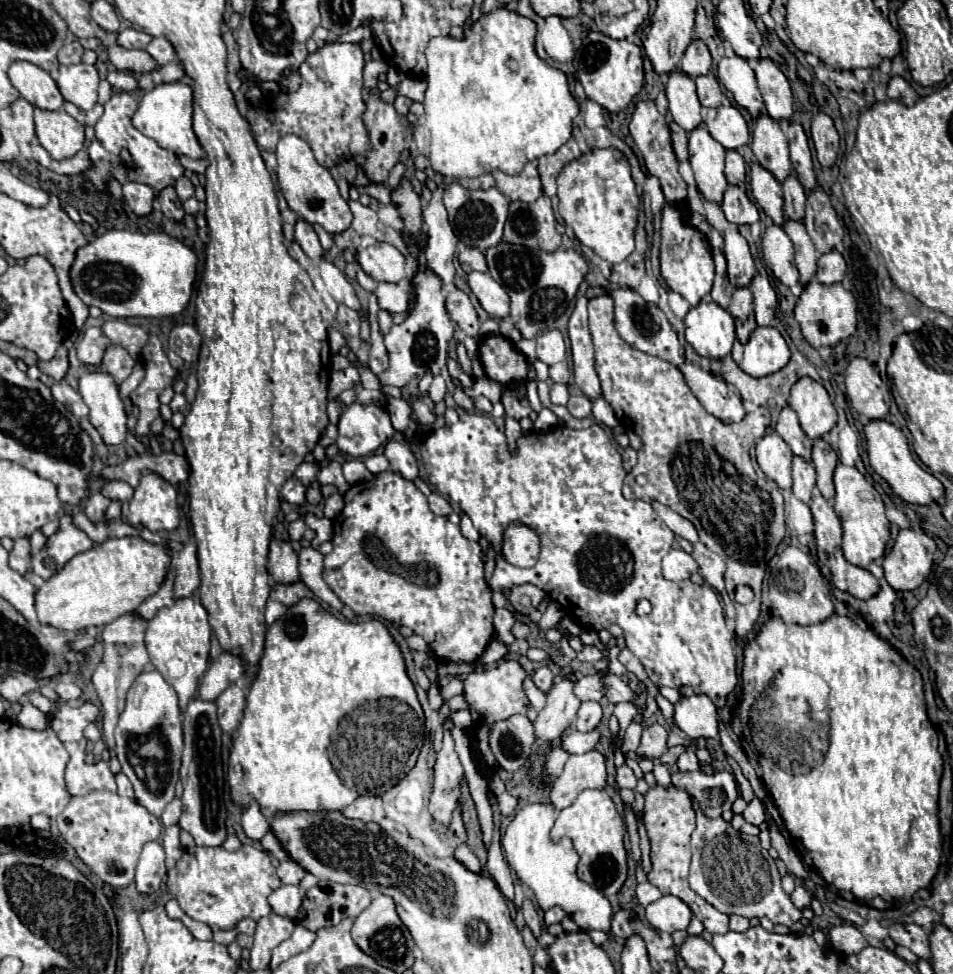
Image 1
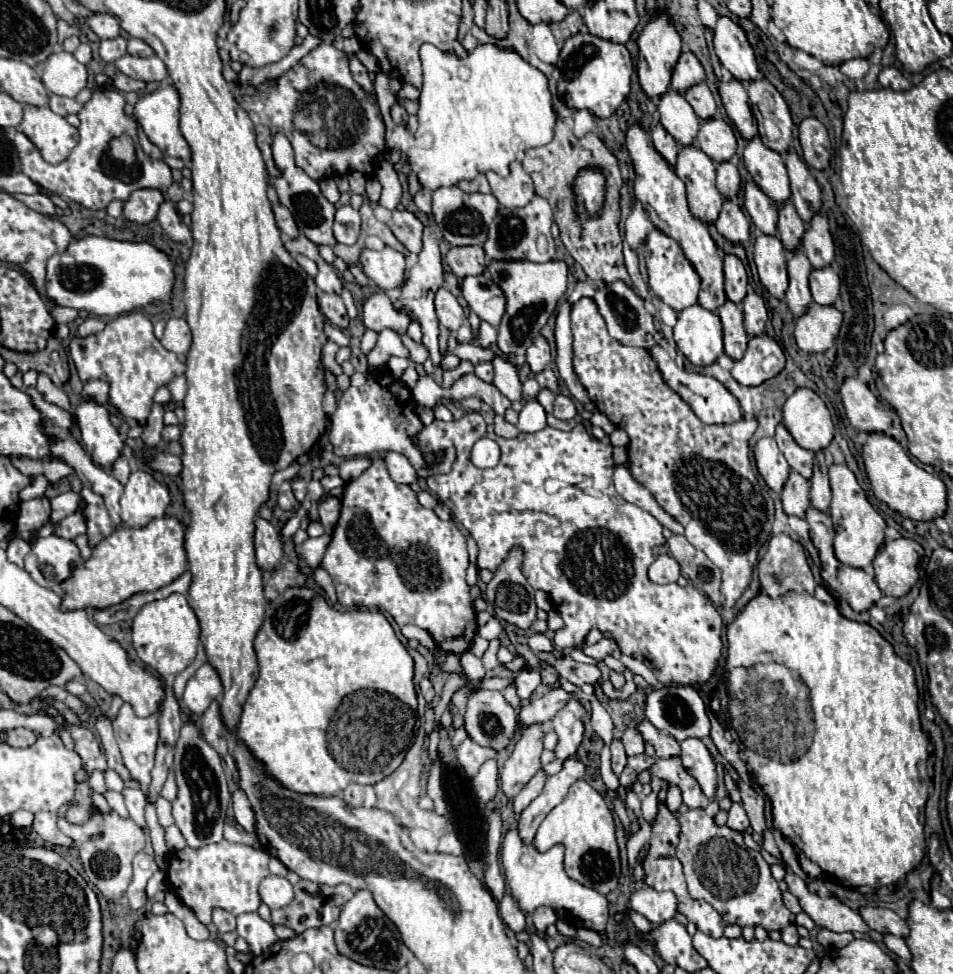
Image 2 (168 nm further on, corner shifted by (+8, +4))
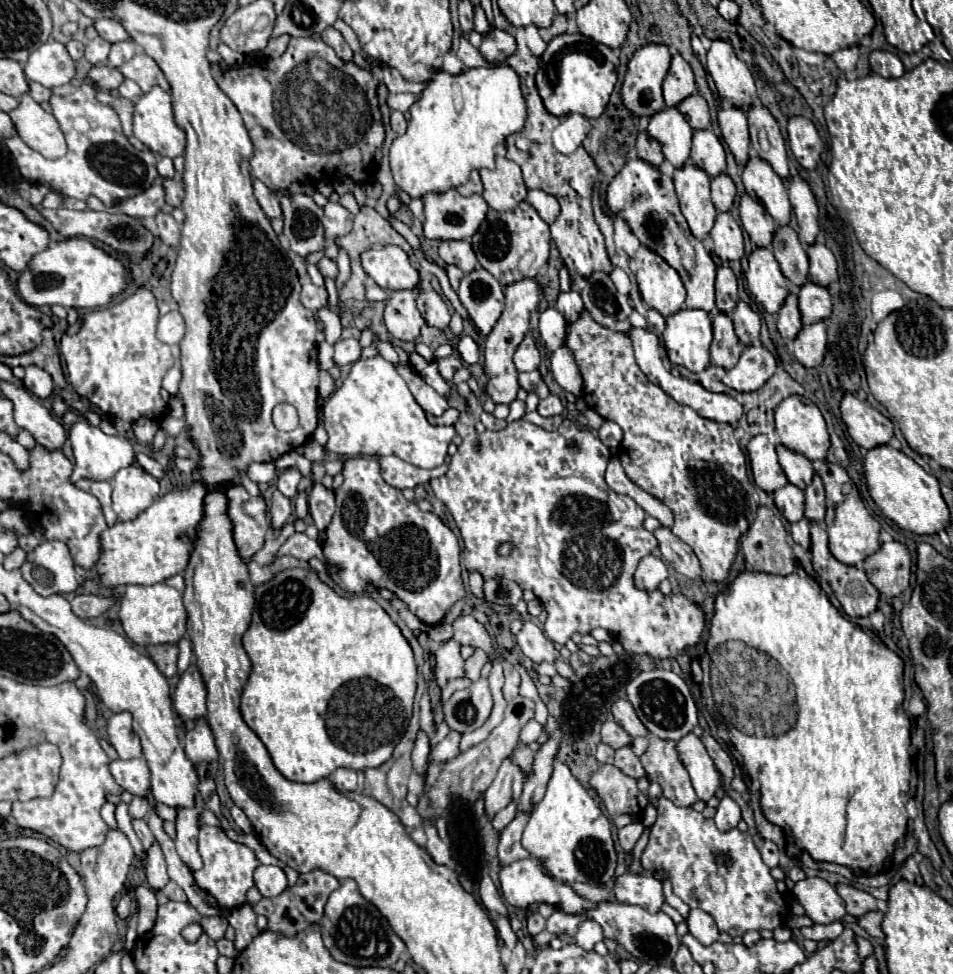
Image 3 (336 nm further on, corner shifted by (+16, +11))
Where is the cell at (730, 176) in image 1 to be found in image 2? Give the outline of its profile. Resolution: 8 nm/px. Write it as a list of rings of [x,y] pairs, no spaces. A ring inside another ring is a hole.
[[[720,162],[716,166],[716,172],[718,172],[718,180],[716,180],[718,192],[728,200],[736,200],[740,192],[740,174],[736,166],[730,162]]]

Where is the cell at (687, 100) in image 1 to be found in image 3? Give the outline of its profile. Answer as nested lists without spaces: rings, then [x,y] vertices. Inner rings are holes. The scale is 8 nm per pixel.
[[[664,107],[660,113],[654,113],[648,133],[660,141],[664,157],[674,167],[682,167],[690,159],[692,127],[684,121],[684,115],[676,107]]]

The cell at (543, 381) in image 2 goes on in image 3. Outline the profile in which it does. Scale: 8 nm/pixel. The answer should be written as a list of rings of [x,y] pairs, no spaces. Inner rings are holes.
[[[540,371],[520,373],[518,381],[520,381],[520,387],[522,387],[522,389],[538,393],[538,397],[540,397],[540,399],[544,399],[544,397],[548,397],[548,395],[550,395],[550,391],[548,391],[548,387],[546,387],[546,383],[544,383],[544,379],[542,379]]]

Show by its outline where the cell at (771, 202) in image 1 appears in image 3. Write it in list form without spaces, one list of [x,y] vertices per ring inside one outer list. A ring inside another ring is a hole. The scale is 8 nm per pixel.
[[[748,193],[742,195],[742,201],[740,201],[740,221],[754,245],[758,247],[770,245],[772,235],[776,231],[776,223],[772,221],[772,217],[768,217],[768,211],[764,209],[764,205],[760,205],[760,201],[756,201]]]

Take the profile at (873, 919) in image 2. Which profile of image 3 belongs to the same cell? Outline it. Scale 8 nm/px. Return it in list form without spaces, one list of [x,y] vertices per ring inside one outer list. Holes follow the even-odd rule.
[[[836,885],[836,891],[844,899],[846,911],[850,915],[854,915],[854,917],[862,917],[862,915],[866,915],[870,911],[878,911],[876,899],[870,893],[866,893],[866,891],[854,889],[850,885]]]

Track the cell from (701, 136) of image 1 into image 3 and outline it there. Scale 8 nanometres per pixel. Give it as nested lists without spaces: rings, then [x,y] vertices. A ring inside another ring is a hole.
[[[686,163],[674,171],[674,185],[680,199],[680,209],[690,225],[694,237],[704,239],[716,217],[716,209],[710,199],[710,177],[698,165]]]

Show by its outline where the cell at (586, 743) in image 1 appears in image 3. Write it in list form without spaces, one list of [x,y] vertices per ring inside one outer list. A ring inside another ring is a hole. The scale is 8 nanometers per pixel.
[[[532,719],[532,721],[528,721],[526,727],[522,729],[520,741],[522,741],[524,745],[528,745],[528,743],[532,743],[532,741],[538,741],[540,733],[542,733],[542,725],[540,725],[536,719]]]

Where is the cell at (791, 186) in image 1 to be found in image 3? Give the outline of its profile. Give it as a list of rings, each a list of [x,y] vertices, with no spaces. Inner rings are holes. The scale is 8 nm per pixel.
[[[788,225],[778,227],[772,239],[772,253],[782,269],[782,273],[794,283],[804,285],[808,277],[808,257],[802,241],[796,237],[796,231]]]

